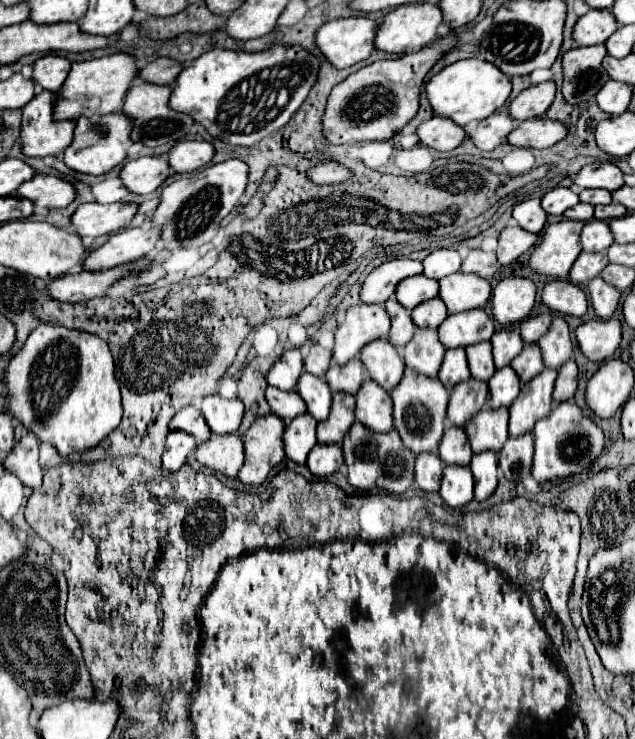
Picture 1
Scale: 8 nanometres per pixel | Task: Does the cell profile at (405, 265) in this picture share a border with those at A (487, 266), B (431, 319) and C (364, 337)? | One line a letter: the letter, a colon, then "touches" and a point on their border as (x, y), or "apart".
A: apart
B: apart
C: touches (370, 303)

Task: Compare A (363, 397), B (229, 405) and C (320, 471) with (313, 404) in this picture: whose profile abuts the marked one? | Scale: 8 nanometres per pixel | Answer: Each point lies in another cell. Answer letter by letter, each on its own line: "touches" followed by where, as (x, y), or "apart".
A: apart
B: apart
C: apart

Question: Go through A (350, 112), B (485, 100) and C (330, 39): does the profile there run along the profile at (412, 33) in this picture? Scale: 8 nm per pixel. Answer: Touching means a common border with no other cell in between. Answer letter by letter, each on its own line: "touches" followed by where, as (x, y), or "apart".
A: touches (421, 49)
B: apart
C: touches (375, 35)

